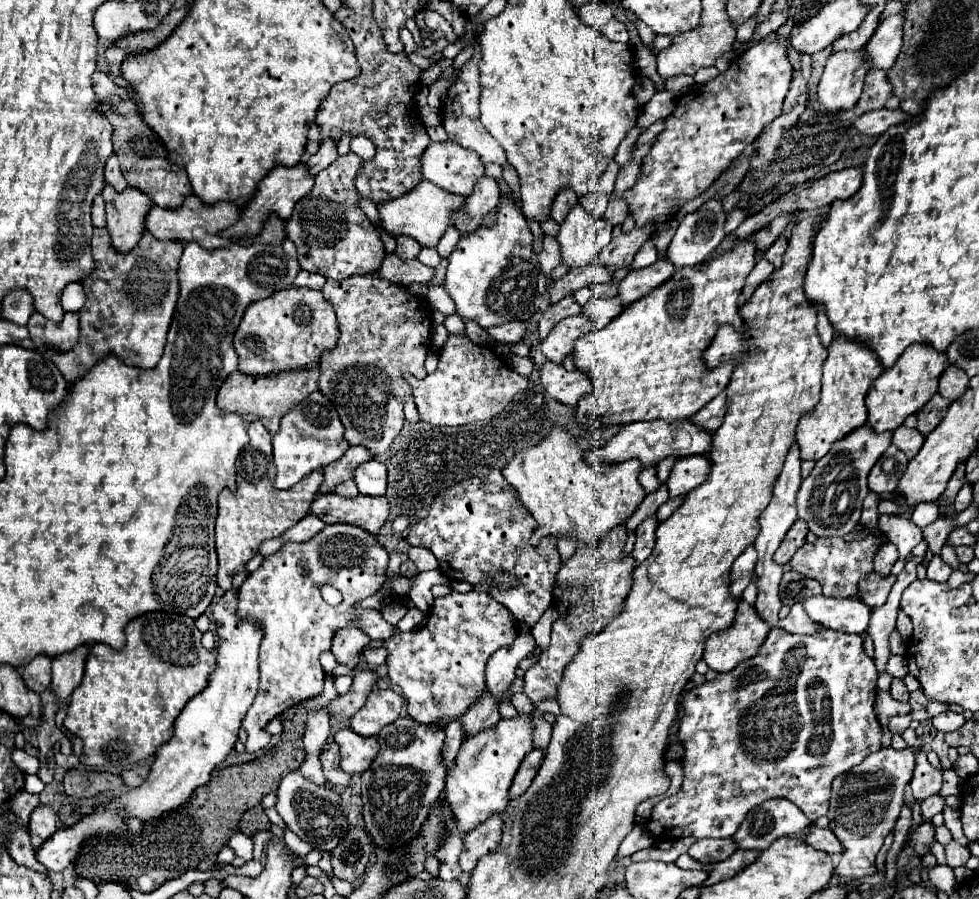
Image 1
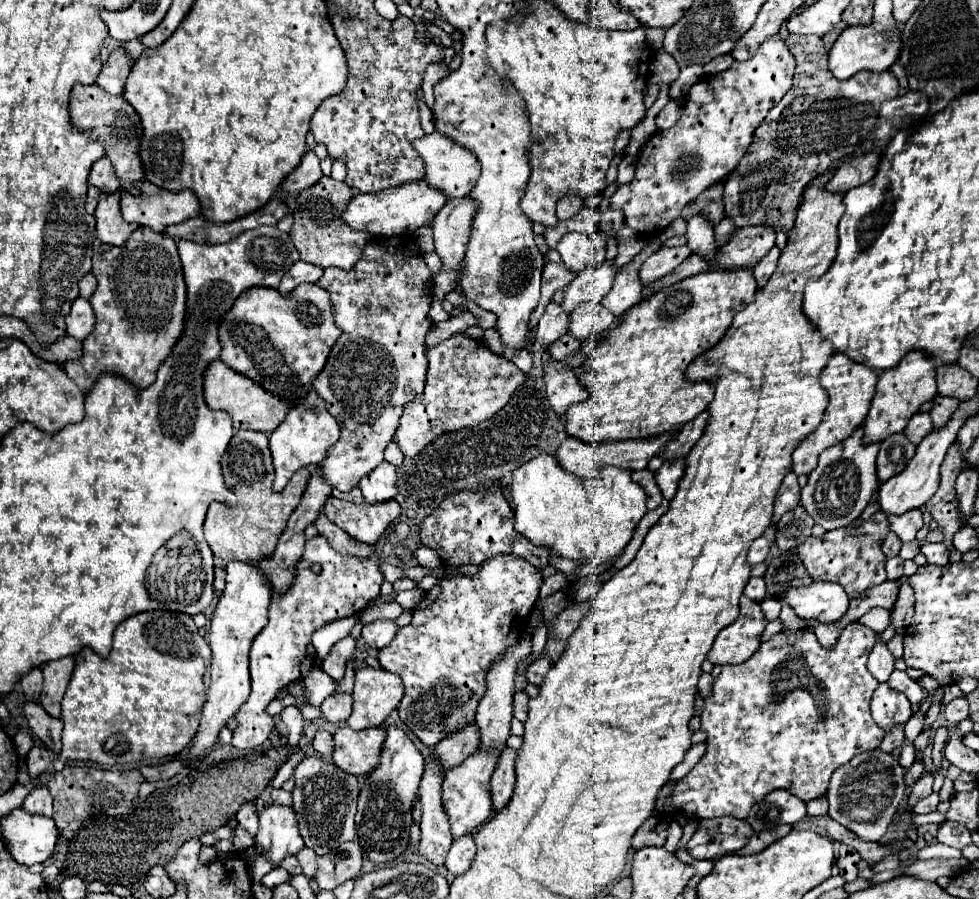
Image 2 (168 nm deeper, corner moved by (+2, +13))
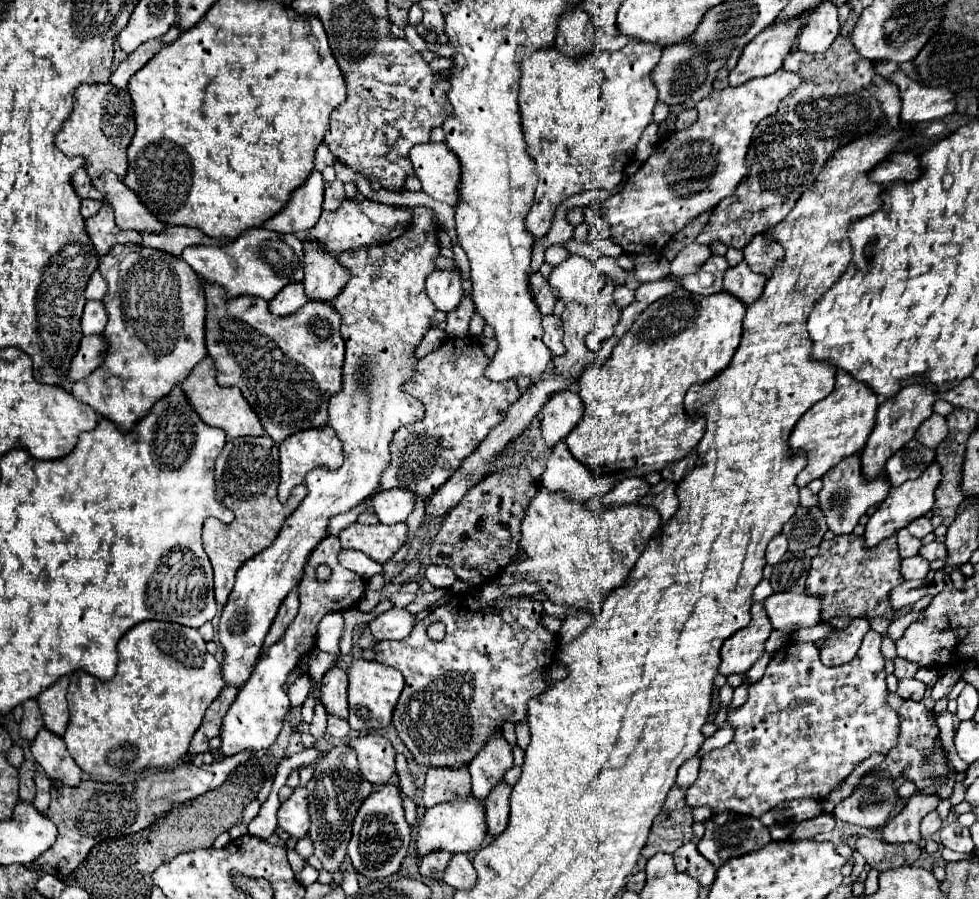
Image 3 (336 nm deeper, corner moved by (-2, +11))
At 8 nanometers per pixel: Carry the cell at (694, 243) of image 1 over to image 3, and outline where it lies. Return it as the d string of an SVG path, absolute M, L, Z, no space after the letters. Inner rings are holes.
M712 255L702 267L700 271L682 277L682 287L692 291L692 293L700 293L700 295L712 295L718 293L722 289L722 277L724 271L728 269L728 263L724 257L720 255Z

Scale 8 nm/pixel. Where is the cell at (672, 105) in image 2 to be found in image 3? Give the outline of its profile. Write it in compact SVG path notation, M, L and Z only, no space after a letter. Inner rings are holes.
M684 109L676 117L676 129L686 129L696 121L696 109Z

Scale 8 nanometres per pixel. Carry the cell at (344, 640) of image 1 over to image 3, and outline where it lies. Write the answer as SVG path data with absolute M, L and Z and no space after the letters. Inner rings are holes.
M332 667L322 677L322 703L328 713L348 717L348 673Z

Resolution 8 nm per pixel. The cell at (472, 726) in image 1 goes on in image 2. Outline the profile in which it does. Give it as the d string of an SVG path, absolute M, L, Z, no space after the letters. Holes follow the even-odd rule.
M476 723L468 725L462 731L442 739L440 745L436 745L434 749L434 757L440 761L440 765L444 765L444 771L454 769L456 765L460 765L460 761L464 761L478 749L478 741L480 735Z

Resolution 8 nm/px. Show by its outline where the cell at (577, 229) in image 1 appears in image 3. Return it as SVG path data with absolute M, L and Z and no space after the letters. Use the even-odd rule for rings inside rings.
M570 253L560 265L554 267L548 281L558 291L562 301L578 301L588 307L604 287L606 275L592 259Z

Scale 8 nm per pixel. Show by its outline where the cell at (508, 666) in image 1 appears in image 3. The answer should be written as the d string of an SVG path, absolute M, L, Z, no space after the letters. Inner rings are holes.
M496 729L494 735L486 741L480 753L470 761L468 769L472 775L472 791L478 799L486 799L492 787L504 777L512 767L512 747L504 739L502 729Z

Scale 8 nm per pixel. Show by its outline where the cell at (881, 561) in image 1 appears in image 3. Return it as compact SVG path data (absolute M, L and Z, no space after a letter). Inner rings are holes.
M900 529L898 531L898 551L900 551L900 557L906 559L906 557L914 557L918 555L920 551L920 541L912 535L908 535L906 529Z

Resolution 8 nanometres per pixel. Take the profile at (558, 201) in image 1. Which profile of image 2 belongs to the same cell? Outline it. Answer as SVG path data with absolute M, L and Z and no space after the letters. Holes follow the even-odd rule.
M564 195L558 203L556 203L556 217L560 221L566 221L570 217L574 217L582 207L582 199L574 197L574 195Z

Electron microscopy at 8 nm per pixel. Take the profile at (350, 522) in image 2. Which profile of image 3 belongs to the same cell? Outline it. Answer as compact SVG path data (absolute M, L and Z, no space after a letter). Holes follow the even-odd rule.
M352 523L340 531L340 543L346 549L358 549L378 563L386 563L406 543L408 523L360 525Z

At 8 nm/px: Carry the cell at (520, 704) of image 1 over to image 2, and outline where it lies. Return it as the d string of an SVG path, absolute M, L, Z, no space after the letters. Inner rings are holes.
M518 693L514 697L514 717L526 723L526 717L528 717L528 695L526 693Z

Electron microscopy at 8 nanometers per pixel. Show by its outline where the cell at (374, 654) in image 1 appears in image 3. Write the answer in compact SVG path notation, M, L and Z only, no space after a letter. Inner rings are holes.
M392 607L390 611L378 615L374 621L370 621L368 627L378 641L404 639L414 627L414 615L408 613L406 609Z

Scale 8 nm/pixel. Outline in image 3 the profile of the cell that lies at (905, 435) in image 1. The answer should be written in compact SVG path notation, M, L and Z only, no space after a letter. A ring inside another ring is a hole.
M930 415L916 431L916 441L920 441L924 447L936 449L940 445L940 441L946 437L948 427L946 427L946 419L942 415Z

